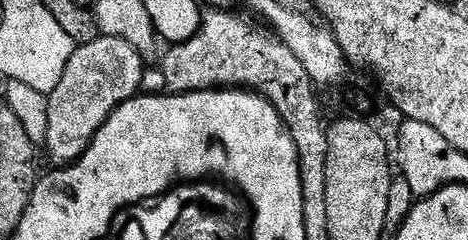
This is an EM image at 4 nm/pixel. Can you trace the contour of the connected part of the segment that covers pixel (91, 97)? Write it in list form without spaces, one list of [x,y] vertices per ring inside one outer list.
[[[98,35],[95,42],[74,47],[71,62],[67,62],[67,70],[63,70],[63,78],[59,78],[59,86],[48,93],[45,112],[48,115],[47,138],[44,147],[56,165],[68,166],[76,161],[89,148],[94,134],[109,120],[110,114],[123,102],[132,100],[142,91],[141,79],[146,65],[143,57],[123,38]]]

